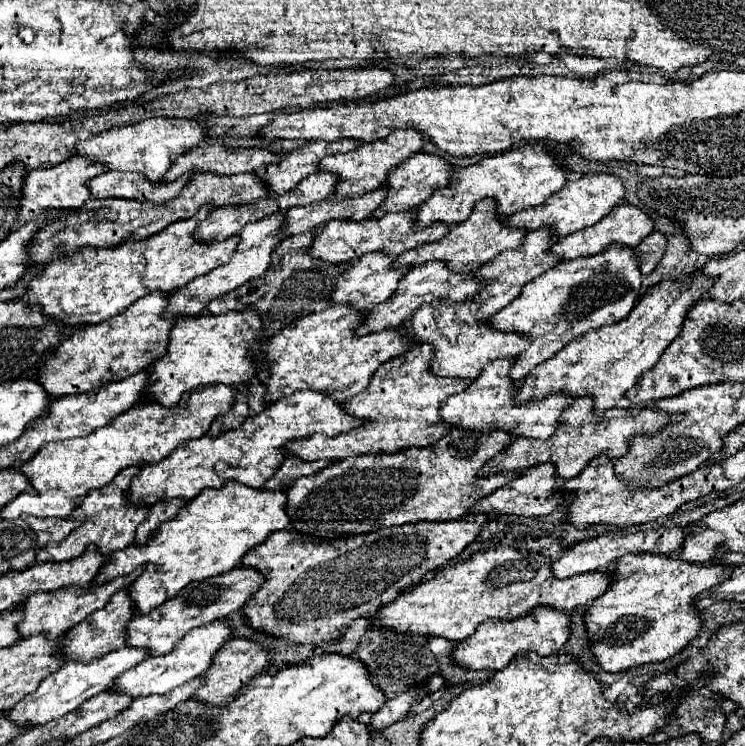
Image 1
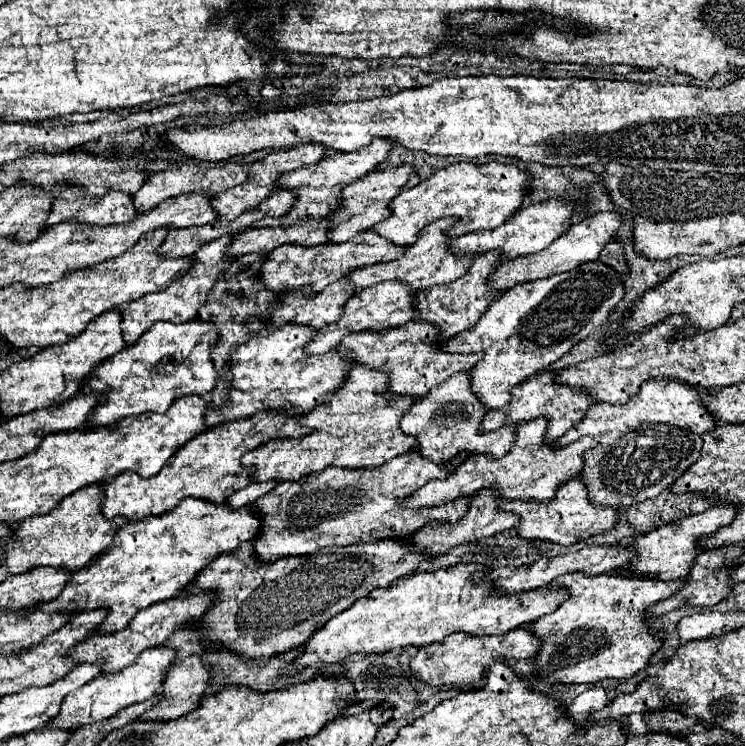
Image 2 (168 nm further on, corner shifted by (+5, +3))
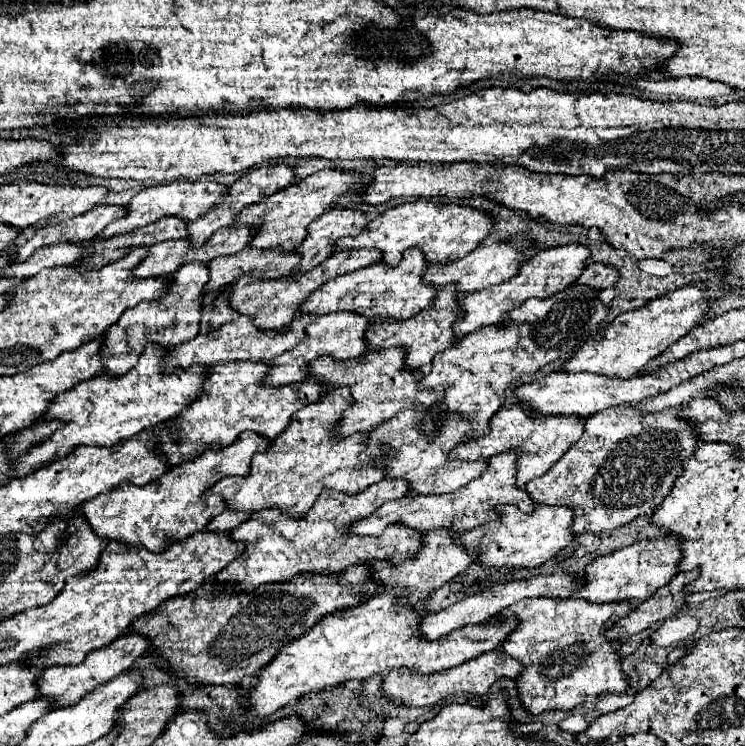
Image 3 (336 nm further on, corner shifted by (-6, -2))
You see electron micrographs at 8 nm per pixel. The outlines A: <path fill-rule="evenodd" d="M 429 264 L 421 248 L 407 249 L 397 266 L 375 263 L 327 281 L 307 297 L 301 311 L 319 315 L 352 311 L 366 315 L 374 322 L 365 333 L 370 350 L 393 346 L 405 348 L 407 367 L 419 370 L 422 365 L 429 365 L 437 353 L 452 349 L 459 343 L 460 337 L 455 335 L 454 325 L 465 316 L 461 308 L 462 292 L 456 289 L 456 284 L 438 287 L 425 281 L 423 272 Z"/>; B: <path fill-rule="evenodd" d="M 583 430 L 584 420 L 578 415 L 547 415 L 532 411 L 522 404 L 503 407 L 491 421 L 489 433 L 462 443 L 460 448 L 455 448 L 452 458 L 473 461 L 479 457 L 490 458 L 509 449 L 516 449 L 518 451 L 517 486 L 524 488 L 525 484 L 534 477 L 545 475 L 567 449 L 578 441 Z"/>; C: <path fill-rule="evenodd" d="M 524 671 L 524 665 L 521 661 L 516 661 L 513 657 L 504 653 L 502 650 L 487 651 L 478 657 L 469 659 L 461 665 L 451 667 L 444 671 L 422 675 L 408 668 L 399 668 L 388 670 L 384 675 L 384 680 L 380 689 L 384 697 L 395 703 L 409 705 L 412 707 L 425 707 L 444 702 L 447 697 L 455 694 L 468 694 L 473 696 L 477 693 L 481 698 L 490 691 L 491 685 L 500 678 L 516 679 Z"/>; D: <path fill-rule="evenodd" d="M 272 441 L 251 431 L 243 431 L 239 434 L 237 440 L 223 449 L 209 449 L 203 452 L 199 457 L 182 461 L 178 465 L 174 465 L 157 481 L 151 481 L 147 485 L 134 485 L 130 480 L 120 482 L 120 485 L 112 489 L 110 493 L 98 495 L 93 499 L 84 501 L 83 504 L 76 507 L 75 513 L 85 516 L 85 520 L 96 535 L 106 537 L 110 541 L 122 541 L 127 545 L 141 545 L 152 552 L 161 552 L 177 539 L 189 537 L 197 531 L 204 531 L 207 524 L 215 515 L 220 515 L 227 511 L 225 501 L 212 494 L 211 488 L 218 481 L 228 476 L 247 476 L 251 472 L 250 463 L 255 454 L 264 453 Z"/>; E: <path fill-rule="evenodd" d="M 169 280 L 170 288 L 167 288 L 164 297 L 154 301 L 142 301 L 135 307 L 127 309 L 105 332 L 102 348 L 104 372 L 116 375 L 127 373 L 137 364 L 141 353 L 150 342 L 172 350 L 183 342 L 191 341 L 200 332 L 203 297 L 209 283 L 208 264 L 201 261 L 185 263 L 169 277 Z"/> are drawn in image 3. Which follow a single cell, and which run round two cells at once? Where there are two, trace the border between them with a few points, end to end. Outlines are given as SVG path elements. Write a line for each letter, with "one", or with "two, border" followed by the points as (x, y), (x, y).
A: two, border (439, 287), (434, 299), (414, 315), (408, 316), (405, 319), (387, 317), (374, 324)
B: one
C: one
D: one
E: one

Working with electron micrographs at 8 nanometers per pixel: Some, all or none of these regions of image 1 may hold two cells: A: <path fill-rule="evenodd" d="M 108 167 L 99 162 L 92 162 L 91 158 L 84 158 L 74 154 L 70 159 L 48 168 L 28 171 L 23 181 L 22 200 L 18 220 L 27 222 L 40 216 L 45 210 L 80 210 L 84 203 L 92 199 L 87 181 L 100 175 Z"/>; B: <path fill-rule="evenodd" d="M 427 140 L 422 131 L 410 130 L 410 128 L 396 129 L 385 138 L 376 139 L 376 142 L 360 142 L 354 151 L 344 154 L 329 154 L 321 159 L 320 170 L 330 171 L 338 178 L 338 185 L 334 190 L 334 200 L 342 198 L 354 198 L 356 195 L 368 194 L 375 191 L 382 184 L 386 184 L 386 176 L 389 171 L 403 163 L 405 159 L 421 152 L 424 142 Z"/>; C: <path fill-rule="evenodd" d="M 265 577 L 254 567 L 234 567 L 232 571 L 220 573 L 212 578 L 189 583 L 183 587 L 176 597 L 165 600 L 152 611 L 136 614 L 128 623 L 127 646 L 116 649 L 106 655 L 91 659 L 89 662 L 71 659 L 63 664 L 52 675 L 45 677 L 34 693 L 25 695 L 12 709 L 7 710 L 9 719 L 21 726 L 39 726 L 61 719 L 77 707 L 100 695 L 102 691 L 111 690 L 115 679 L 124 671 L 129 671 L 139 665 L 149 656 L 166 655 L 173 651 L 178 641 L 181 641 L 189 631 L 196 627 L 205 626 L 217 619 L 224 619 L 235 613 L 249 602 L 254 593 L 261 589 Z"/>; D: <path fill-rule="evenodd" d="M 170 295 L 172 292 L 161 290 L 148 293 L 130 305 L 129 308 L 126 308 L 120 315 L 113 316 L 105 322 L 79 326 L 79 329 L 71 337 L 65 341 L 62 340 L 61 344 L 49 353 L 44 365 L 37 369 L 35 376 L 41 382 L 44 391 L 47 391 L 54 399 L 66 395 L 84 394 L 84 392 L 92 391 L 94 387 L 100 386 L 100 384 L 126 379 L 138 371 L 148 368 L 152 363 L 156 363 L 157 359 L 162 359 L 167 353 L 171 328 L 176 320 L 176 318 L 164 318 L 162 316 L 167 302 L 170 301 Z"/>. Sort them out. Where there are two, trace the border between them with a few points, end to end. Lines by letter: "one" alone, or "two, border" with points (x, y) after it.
A: one
B: one
C: two, border (127, 646), (143, 646), (149, 651), (150, 655)
D: one

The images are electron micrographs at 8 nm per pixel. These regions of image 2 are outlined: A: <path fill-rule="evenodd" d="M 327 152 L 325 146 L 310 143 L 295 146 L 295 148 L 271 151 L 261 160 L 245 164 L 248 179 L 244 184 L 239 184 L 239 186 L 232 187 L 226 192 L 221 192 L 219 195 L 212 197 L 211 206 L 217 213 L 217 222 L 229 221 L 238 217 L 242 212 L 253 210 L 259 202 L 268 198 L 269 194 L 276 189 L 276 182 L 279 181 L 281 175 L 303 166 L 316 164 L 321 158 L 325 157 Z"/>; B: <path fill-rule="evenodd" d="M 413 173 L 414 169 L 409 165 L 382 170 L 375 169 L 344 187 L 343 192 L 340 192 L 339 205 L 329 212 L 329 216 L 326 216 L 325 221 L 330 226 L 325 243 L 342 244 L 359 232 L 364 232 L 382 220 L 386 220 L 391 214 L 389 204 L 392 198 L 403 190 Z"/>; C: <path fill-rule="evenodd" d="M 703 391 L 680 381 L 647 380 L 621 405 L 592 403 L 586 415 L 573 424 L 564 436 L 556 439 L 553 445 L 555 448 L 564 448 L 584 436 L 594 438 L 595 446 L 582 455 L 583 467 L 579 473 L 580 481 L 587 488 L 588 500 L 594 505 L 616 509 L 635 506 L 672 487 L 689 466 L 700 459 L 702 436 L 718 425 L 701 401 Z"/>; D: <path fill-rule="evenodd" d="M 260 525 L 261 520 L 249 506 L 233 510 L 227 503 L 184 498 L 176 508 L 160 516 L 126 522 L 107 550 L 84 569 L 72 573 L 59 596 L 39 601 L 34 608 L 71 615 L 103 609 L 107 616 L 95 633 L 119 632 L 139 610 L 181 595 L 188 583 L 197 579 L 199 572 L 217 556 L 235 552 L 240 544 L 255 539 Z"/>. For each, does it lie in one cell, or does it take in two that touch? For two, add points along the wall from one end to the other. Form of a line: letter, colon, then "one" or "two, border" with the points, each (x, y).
A: one
B: one
C: one
D: one

